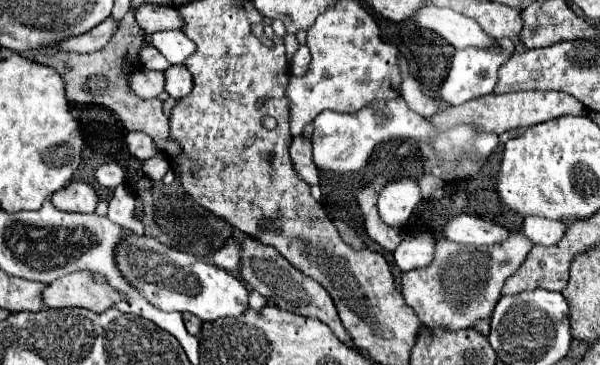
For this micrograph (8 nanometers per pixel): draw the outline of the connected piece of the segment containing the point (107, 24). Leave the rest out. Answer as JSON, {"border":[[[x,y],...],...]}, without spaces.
{"border":[[[105,19],[103,23],[99,23],[97,27],[93,27],[93,31],[87,31],[85,35],[77,35],[73,39],[63,39],[61,43],[55,43],[51,49],[61,49],[61,51],[69,51],[69,53],[91,53],[97,49],[103,49],[113,31],[117,29],[117,21],[115,19]]]}

